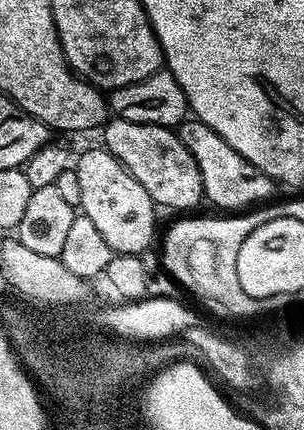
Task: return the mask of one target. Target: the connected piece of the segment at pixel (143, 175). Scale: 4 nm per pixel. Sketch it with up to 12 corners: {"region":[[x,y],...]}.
{"region":[[113,118],[110,152],[162,209],[193,210],[199,166],[173,128]]}

